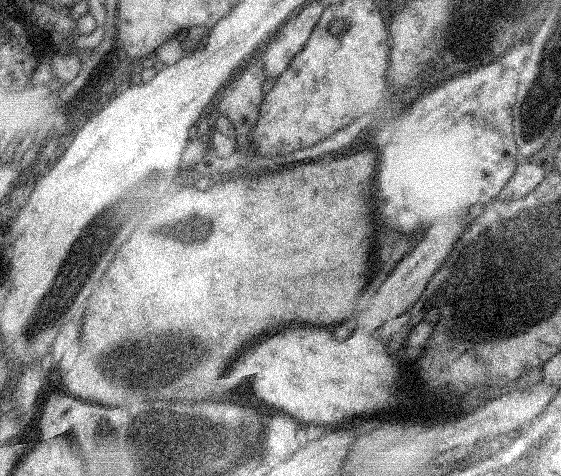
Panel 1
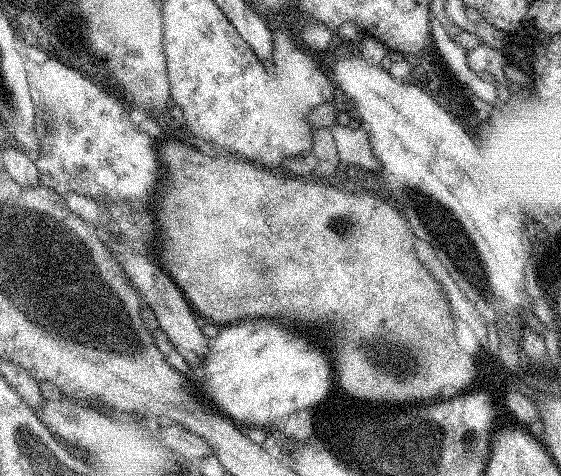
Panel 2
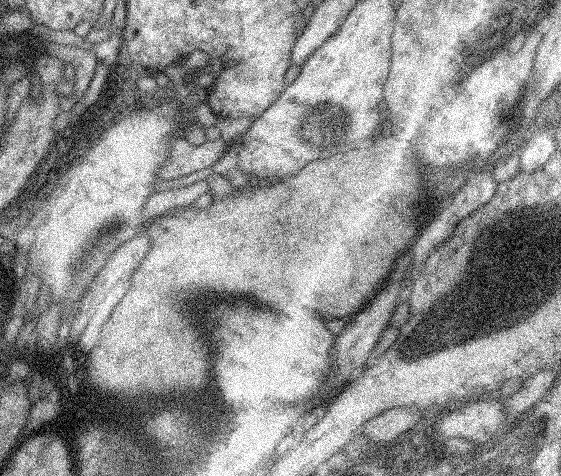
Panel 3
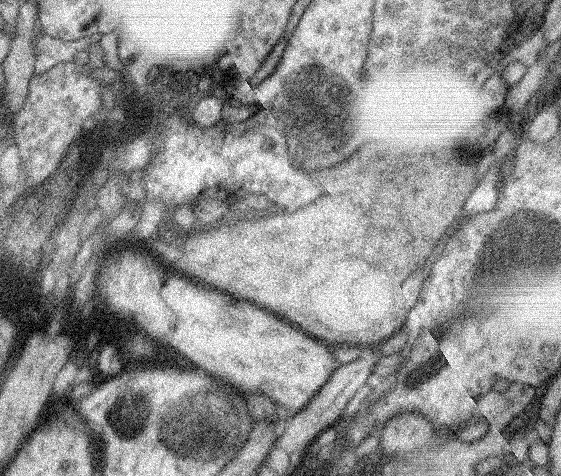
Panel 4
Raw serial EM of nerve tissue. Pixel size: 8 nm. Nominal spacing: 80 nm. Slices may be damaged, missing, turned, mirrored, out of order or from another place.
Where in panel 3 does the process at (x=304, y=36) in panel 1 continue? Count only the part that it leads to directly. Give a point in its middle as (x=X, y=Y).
(x=328, y=14)

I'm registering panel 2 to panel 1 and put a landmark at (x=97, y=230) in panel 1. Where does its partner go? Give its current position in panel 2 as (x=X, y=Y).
(x=448, y=225)

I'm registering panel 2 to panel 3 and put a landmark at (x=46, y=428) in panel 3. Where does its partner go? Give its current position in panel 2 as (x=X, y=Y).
(x=507, y=413)

